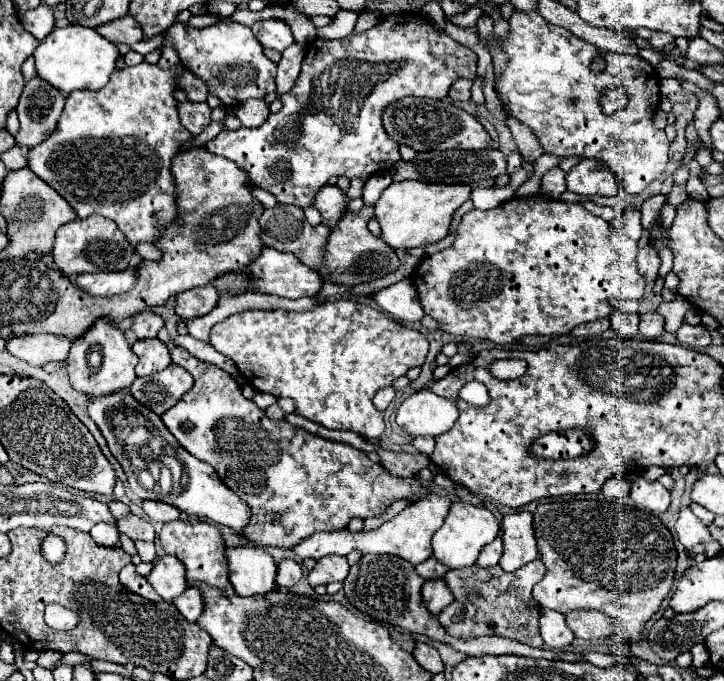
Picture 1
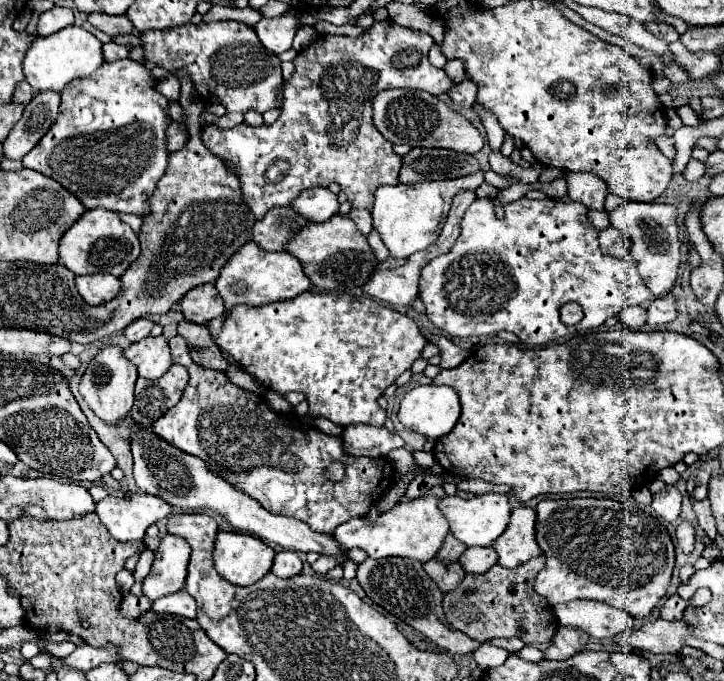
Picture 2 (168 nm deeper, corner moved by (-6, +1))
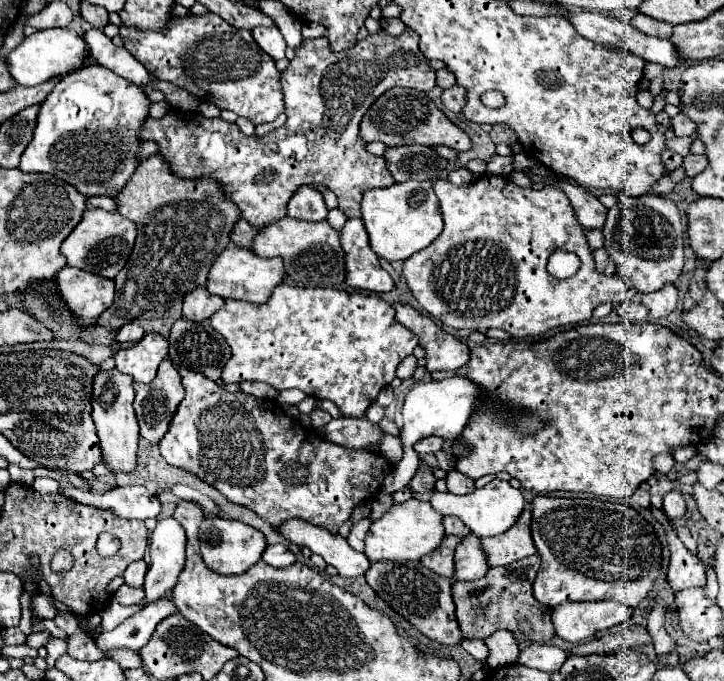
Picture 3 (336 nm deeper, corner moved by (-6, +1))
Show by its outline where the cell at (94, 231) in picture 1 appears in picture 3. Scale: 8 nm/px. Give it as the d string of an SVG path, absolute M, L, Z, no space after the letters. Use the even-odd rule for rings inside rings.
M88 207L82 215L82 221L64 239L62 253L68 259L70 267L78 267L102 275L106 279L114 279L118 271L122 271L122 267L126 265L130 251L134 247L134 239L136 239L136 227L130 219L122 217L120 213L108 213L104 209Z

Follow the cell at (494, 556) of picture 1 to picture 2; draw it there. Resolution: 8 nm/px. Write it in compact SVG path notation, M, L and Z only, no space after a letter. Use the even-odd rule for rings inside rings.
M470 547L458 561L466 573L486 573L498 561L498 553L494 547Z

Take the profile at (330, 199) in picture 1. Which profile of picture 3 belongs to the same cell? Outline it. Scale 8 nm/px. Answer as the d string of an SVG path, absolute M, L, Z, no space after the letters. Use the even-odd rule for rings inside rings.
M300 187L290 203L288 203L288 215L302 221L324 221L328 215L328 209L324 205L322 195L312 187Z

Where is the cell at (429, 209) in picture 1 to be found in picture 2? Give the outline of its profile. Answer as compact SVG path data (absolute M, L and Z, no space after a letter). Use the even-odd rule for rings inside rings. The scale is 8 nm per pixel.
M478 171L470 177L444 179L444 181L418 181L418 183L398 183L384 185L376 189L376 201L372 207L374 229L384 239L388 251L396 259L408 259L410 255L428 249L442 233L446 215L452 207L452 197L460 191L476 191L484 183L484 173Z

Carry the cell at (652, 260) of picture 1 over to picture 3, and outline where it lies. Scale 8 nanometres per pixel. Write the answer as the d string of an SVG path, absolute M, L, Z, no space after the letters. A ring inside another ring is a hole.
M620 195L618 203L608 211L606 225L602 229L604 233L604 249L610 259L618 265L616 275L626 279L628 283L634 283L638 293L652 293L660 287L674 283L684 267L684 227L682 217L676 209L676 205L670 199L664 199L660 195L640 195L638 199L630 199L628 195Z

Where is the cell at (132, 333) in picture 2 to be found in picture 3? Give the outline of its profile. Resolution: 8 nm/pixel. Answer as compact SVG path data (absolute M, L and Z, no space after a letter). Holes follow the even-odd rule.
M126 323L118 329L118 335L116 335L116 341L120 343L136 343L140 341L144 335L144 329L138 325L138 323Z

